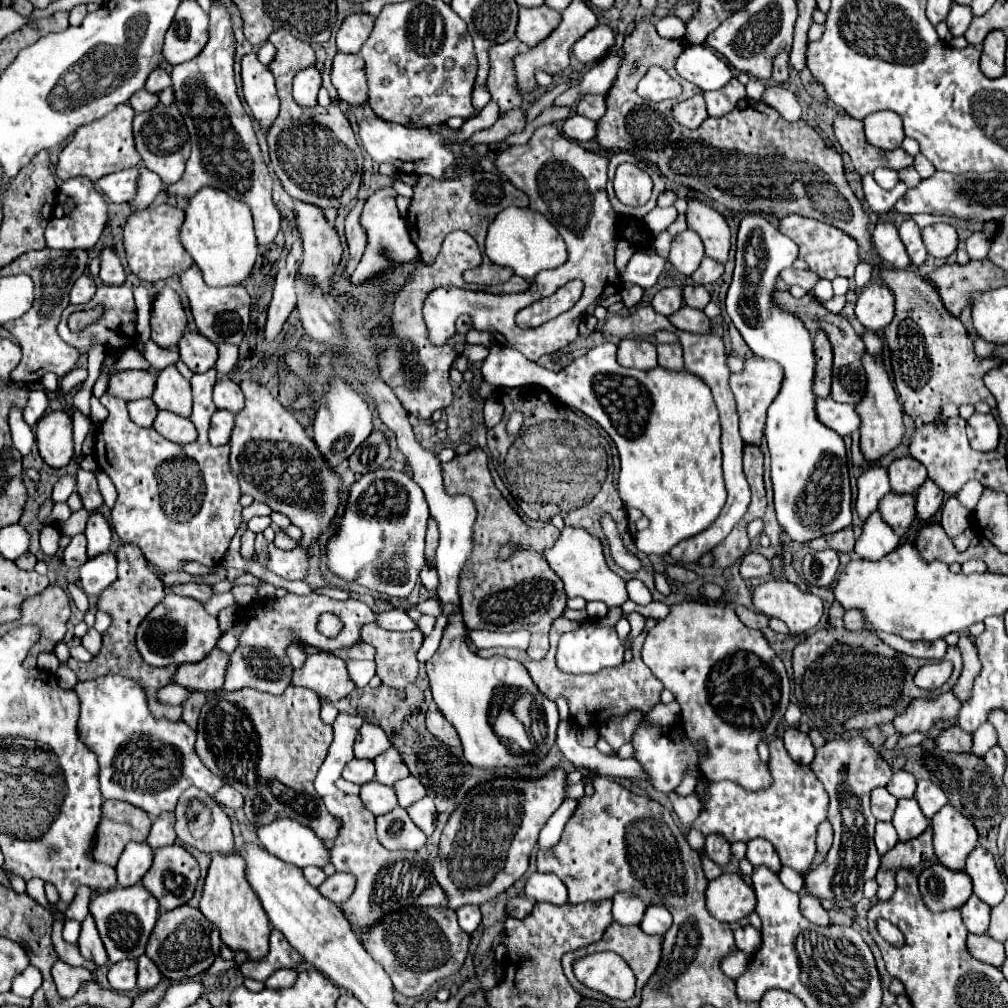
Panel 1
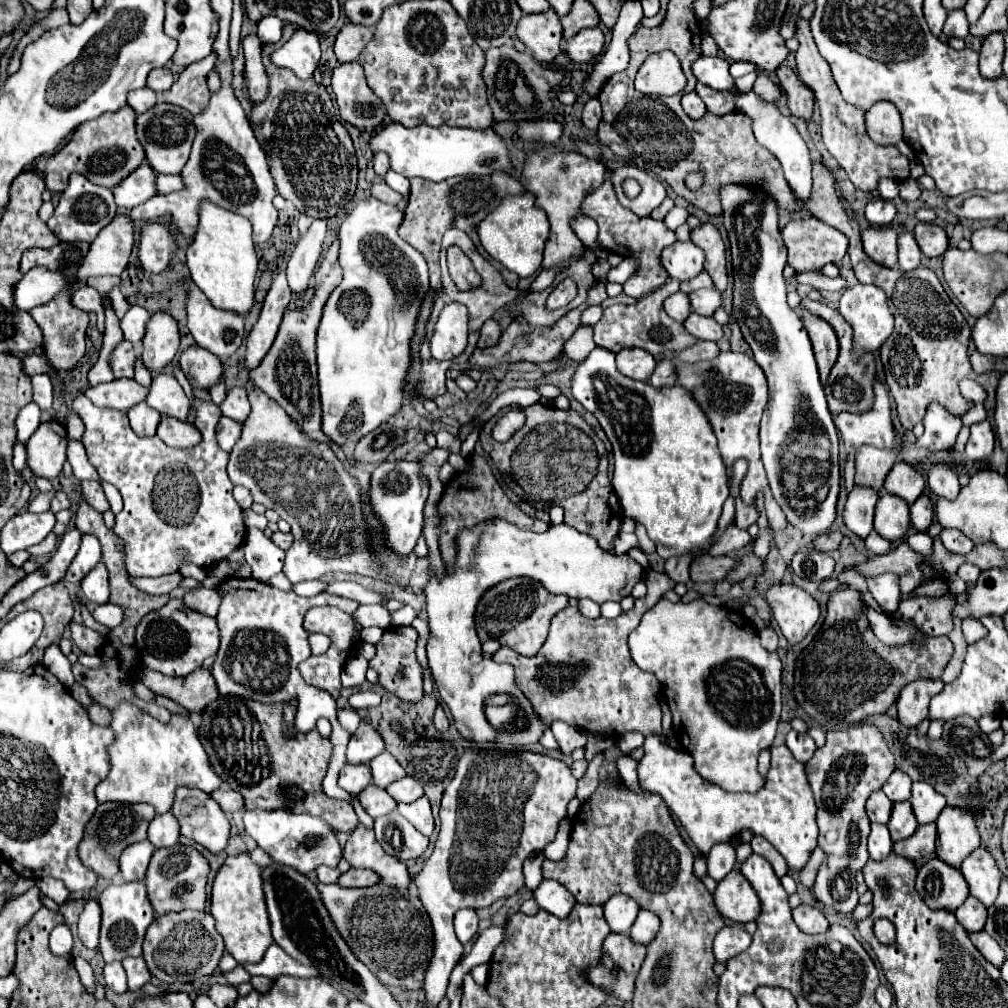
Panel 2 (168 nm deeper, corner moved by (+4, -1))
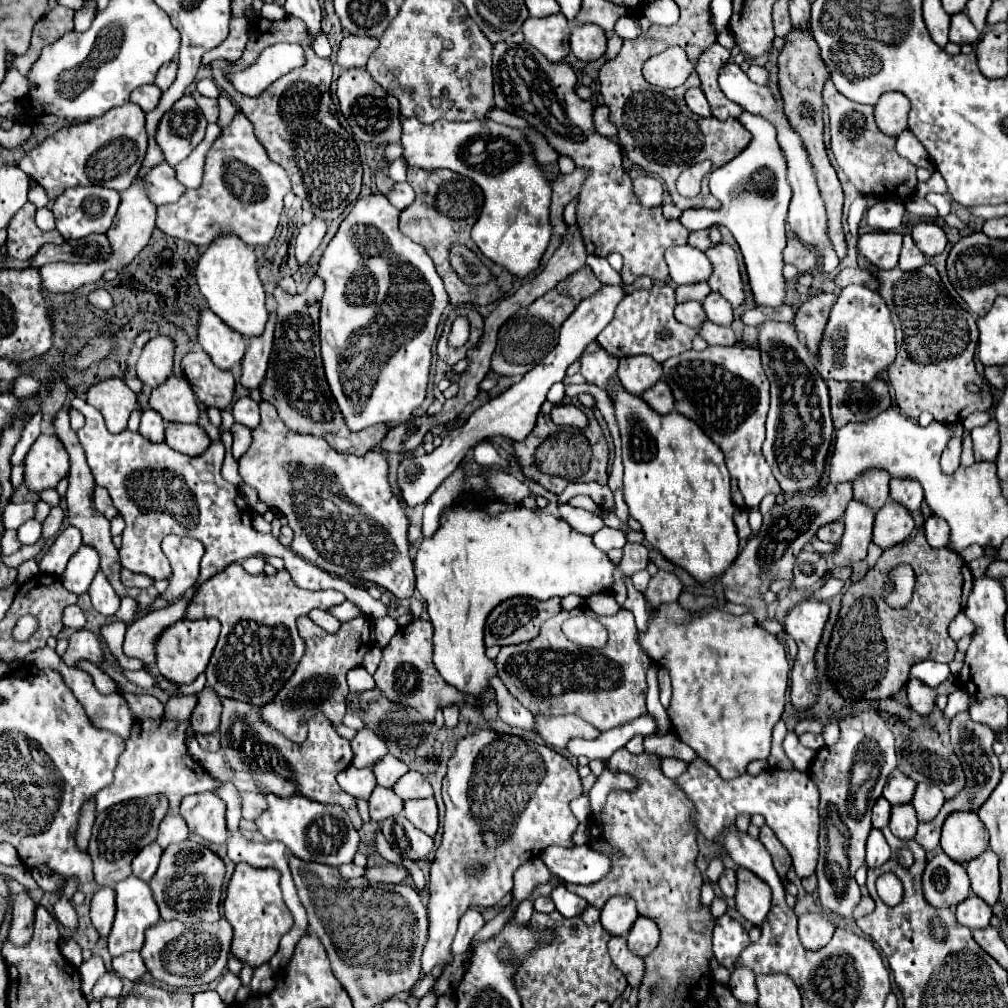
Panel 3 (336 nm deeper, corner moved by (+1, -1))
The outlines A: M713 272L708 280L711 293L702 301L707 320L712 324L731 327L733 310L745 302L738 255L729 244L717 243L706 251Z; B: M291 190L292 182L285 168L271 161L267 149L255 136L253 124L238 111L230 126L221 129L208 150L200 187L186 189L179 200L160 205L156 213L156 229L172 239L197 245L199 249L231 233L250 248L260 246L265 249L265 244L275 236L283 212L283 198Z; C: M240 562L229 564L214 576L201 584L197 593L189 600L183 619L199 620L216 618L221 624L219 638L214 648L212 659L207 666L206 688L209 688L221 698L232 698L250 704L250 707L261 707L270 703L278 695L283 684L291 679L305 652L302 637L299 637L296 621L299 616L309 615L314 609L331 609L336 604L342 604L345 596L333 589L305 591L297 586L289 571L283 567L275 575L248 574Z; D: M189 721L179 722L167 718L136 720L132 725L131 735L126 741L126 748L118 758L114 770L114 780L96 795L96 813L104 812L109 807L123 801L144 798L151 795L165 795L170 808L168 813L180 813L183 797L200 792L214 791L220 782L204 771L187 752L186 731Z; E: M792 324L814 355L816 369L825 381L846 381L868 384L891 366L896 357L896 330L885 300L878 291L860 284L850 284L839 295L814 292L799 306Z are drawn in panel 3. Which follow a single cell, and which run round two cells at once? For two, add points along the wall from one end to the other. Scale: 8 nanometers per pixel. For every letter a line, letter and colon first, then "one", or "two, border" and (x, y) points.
A: two, border (711, 292), (715, 291), (722, 295), (733, 308)
B: one
C: one
D: one
E: two, border (837, 296), (830, 306), (815, 355)

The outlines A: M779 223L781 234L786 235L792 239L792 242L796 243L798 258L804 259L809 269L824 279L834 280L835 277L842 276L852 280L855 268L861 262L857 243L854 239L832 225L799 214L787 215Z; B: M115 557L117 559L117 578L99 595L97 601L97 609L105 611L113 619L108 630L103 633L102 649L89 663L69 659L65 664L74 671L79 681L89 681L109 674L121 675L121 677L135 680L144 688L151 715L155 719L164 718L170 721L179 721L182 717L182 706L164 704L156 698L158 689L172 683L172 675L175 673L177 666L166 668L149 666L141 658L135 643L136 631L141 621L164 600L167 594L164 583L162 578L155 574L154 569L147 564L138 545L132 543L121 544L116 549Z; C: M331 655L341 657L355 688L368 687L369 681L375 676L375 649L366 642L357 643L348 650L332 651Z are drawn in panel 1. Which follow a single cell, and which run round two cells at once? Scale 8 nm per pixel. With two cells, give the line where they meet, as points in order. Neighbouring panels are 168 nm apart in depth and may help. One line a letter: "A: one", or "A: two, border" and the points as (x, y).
A: one
B: one
C: two, border (374, 660), (349, 659), (345, 661)

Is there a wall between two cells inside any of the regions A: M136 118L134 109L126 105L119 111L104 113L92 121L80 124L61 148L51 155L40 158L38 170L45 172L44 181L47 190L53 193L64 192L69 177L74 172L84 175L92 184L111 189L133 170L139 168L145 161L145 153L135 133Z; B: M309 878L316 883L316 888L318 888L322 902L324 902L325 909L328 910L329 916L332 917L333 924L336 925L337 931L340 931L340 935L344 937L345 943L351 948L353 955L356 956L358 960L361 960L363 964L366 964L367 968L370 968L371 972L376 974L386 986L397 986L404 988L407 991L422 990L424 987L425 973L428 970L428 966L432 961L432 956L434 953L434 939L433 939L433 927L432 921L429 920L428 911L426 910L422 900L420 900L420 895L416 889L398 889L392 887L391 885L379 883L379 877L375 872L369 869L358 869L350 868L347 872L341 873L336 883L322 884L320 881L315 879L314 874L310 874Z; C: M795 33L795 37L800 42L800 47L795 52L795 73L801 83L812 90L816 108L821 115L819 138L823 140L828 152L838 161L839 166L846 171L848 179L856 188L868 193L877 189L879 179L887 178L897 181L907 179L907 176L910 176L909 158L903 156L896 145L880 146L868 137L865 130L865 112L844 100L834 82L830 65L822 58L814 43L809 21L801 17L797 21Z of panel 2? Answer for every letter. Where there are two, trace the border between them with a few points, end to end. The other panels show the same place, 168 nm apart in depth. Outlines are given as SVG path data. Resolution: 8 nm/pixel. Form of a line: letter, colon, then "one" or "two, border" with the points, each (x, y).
A: one
B: two, border (334, 883), (346, 887), (367, 887), (378, 883)
C: one

